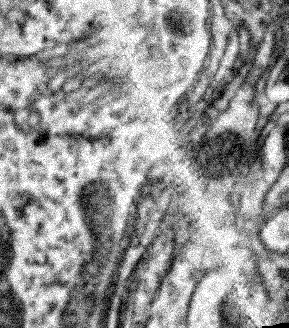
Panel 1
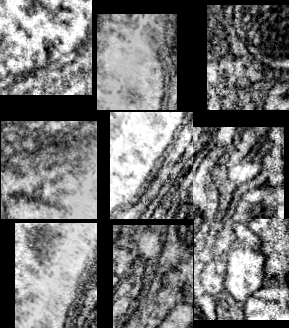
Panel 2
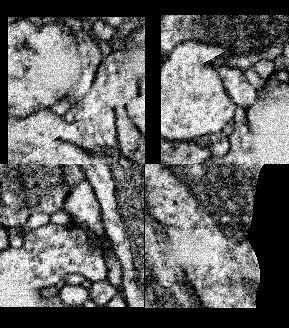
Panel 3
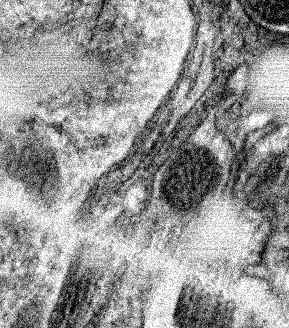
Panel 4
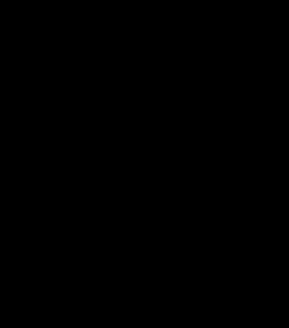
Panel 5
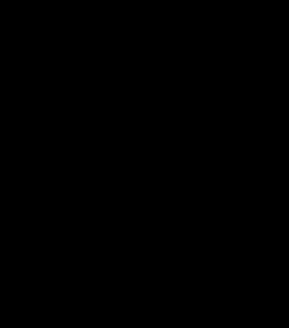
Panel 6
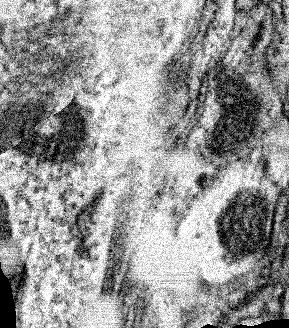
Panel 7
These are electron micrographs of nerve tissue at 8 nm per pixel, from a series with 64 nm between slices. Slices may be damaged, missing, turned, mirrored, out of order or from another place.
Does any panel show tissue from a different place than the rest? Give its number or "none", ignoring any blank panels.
3

